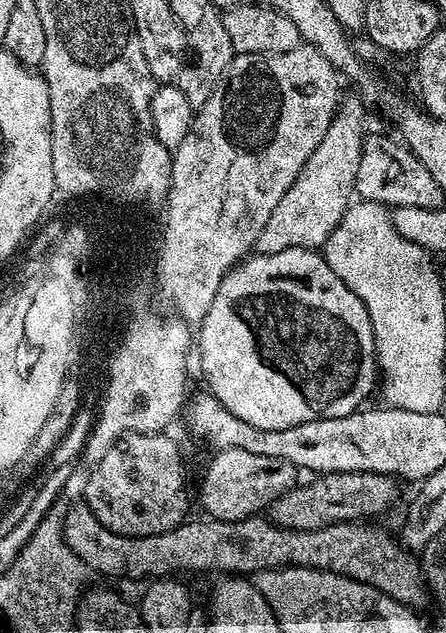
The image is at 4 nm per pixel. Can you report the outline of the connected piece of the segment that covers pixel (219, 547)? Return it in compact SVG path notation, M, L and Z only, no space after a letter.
M77 503L73 509L69 508L64 514L64 528L62 530L64 534L64 543L68 546L70 552L78 558L81 565L92 569L96 573L105 573L108 577L148 577L147 579L160 579L165 575L178 575L174 573L224 573L220 575L255 575L260 572L261 569L278 569L281 567L299 567L301 569L320 569L324 573L337 573L343 577L349 577L355 581L360 581L364 585L372 585L378 591L382 591L387 597L393 597L395 601L399 601L401 605L407 605L409 607L416 607L416 604L420 601L420 585L422 589L422 570L418 564L415 556L409 555L403 548L395 549L392 546L392 537L384 529L379 529L376 525L368 525L372 523L357 523L356 521L338 522L335 525L326 525L321 529L314 530L296 530L296 529L284 529L280 525L273 523L266 523L256 521L260 519L249 519L246 521L217 521L215 519L203 519L204 521L191 521L191 519L185 520L183 523L176 526L176 528L166 531L165 533L159 533L158 535L146 535L145 537L122 537L117 533L112 533L108 529L102 528L98 523L98 519L94 519L94 515L90 511L90 507L83 503Z

